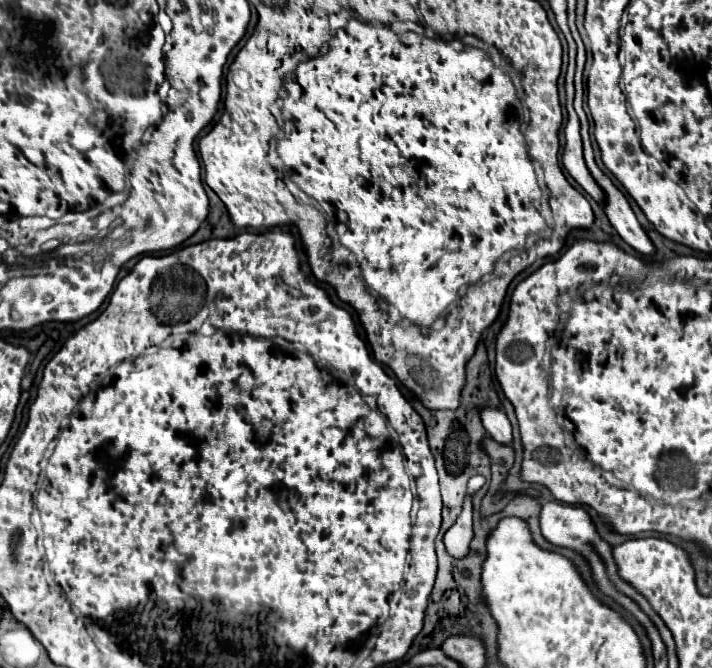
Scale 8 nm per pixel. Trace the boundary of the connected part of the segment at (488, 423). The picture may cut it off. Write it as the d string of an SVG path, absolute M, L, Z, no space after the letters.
M487 408L487 410L483 410L481 420L483 420L483 426L485 426L487 434L489 434L495 442L499 442L499 444L503 444L503 446L507 446L507 444L513 442L511 422L507 420L505 412L501 412L501 410L489 410L489 408Z

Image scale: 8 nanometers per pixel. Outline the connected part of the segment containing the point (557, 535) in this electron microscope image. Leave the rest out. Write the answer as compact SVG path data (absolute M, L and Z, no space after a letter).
M547 502L541 510L541 532L555 546L571 546L577 538L589 542L589 538L599 538L599 532L581 506Z

